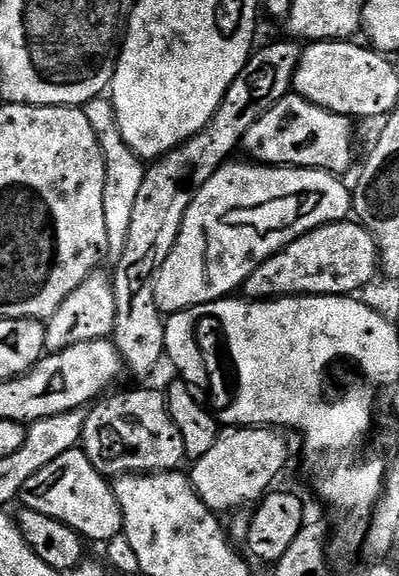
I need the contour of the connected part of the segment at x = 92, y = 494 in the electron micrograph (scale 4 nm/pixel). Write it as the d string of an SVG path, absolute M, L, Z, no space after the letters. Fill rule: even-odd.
M81 448L63 452L63 456L51 460L47 468L39 468L39 472L35 472L35 476L23 484L19 502L26 510L43 512L43 516L51 516L51 520L67 524L90 543L107 543L123 530L119 500L110 479L97 471Z

